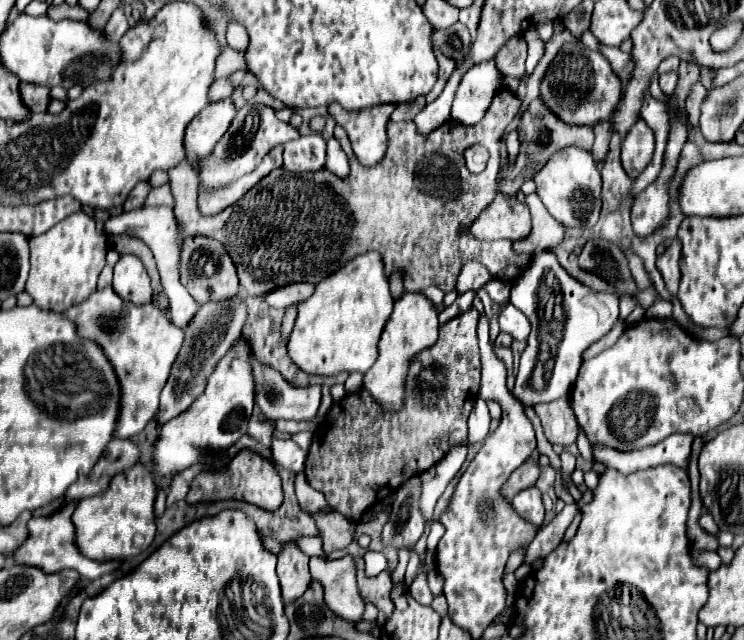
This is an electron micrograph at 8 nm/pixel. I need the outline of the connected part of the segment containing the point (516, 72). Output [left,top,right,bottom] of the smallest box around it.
[496,36,526,76]

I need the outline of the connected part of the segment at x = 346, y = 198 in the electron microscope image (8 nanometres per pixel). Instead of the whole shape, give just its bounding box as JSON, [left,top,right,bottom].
[168,88,530,298]

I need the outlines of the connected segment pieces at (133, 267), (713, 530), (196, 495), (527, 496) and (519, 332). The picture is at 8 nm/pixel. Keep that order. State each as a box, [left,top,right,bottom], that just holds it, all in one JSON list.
[[114,254,152,306],[700,512,720,538],[186,450,282,510],[512,486,544,526],[500,304,530,340]]

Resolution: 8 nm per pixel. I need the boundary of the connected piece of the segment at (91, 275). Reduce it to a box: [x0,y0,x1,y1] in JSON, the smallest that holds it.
[26,212,108,312]

